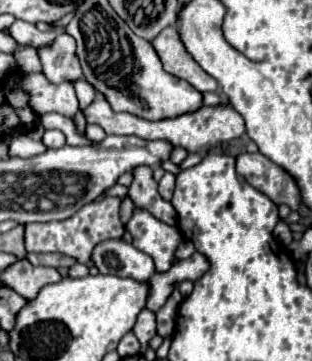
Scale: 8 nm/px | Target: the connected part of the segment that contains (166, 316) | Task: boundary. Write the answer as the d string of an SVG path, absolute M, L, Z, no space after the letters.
M173 284L173 292L169 296L169 300L165 302L165 306L157 312L157 334L159 336L171 336L173 334L173 328L175 328L175 314L177 314L177 308L181 304L183 296L179 292L179 284Z

